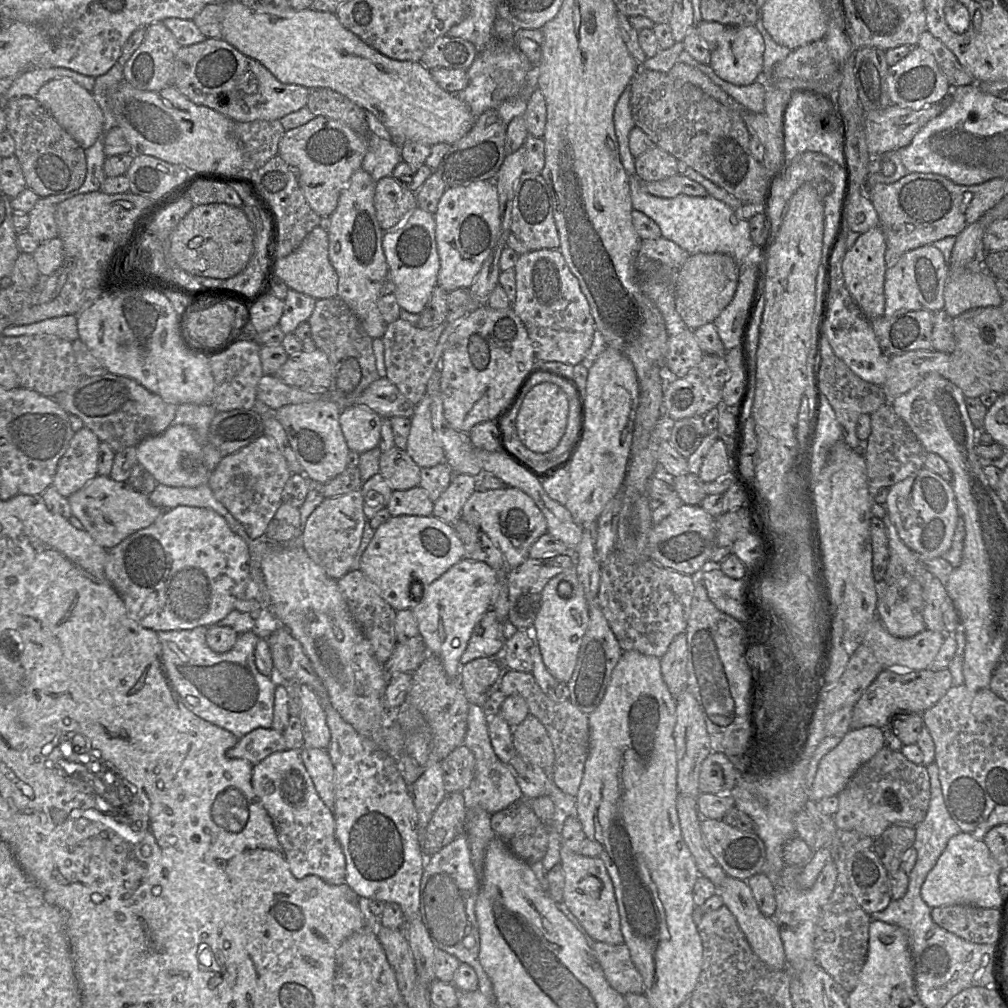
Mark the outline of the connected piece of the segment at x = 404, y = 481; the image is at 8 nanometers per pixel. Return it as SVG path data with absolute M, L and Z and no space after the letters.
M396 446L381 452L379 473L393 490L409 490L420 485L421 481L421 467L406 450Z

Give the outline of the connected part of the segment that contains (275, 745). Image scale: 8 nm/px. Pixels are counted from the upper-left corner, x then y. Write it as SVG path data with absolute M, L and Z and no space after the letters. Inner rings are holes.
M257 728L239 738L226 756L240 758L256 765L269 755L286 750L282 732L270 728Z

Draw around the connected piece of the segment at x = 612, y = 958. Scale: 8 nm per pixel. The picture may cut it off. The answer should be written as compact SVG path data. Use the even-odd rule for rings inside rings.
M596 941L592 944L592 949L606 980L618 993L623 996L627 993L644 993L642 976L624 943L611 945Z

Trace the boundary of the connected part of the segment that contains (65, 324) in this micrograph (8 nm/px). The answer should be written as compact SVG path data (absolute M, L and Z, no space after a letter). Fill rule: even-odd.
M66 315L47 319L29 325L8 327L3 330L4 337L18 337L22 335L50 334L73 342L79 339L77 330L77 316Z

